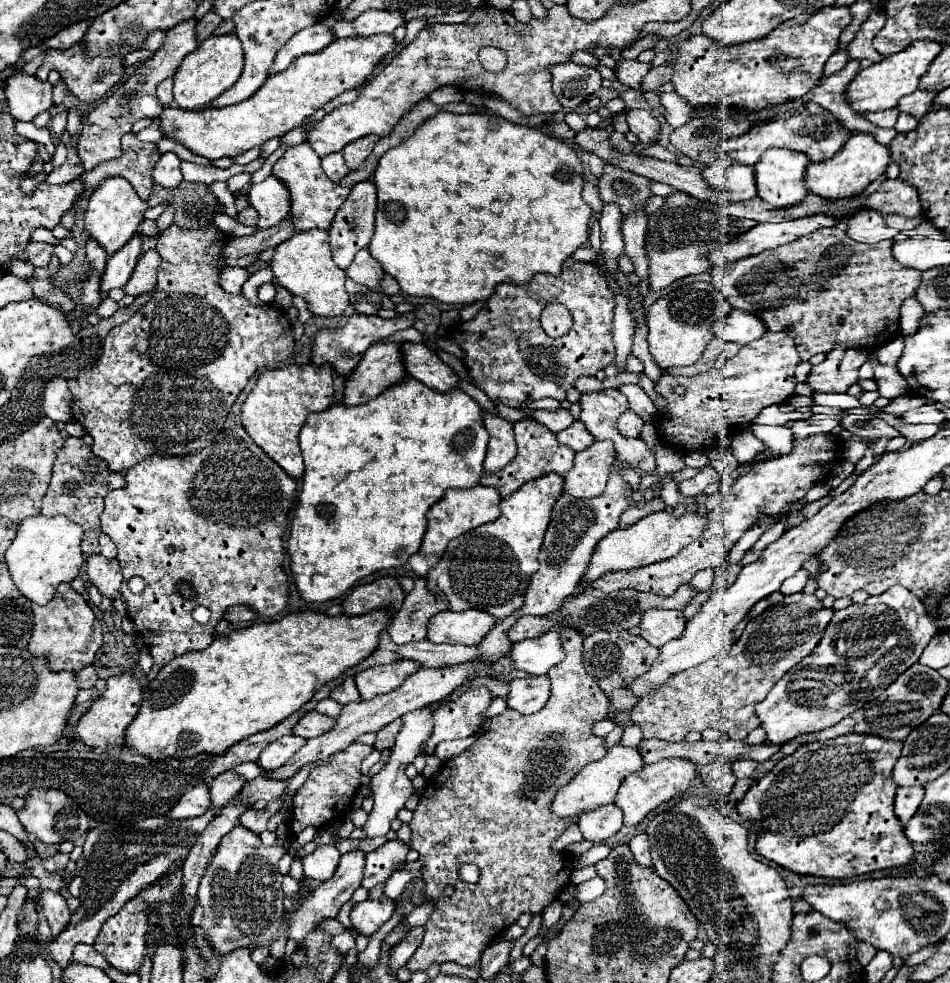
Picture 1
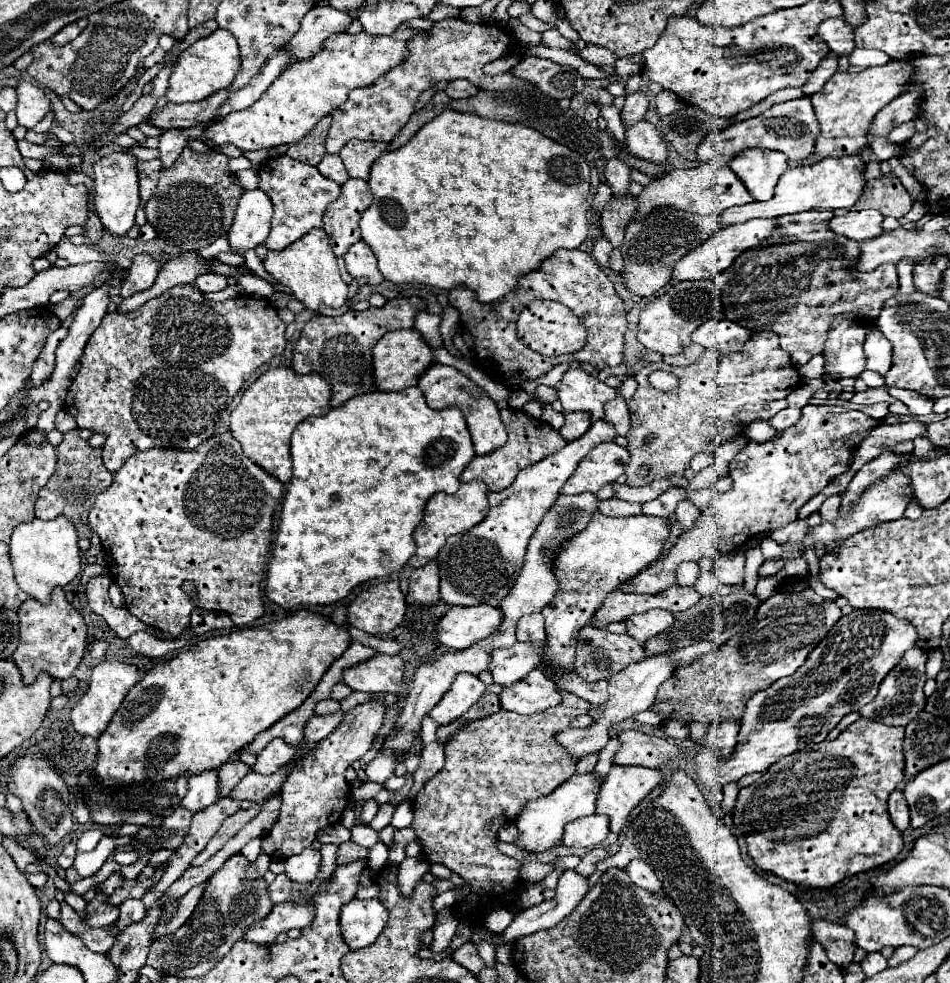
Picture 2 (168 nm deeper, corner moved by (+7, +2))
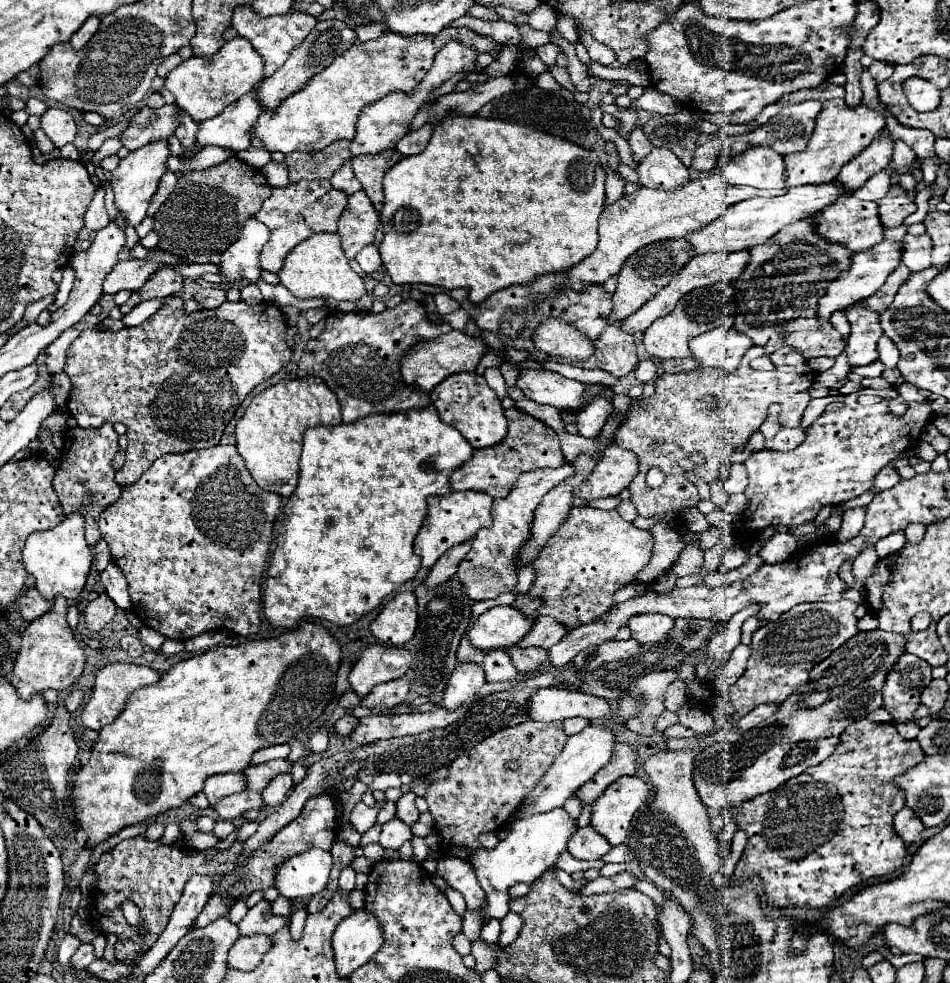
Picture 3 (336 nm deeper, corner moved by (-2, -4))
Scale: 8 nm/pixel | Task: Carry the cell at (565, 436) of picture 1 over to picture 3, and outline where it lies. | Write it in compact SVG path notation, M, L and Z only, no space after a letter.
M608 399L592 401L588 407L580 409L576 415L578 433L582 437L598 437L602 427L606 425L610 413L612 413L612 403Z

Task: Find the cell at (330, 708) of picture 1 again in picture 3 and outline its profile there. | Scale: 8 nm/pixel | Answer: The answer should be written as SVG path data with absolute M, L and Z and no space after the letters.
M344 715L344 717L340 717L340 719L334 723L334 729L336 729L336 733L338 733L340 737L346 737L346 735L354 729L356 723L358 723L356 717L352 717L352 715Z

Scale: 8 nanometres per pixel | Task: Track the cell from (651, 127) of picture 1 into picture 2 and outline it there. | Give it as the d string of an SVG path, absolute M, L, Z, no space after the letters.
M639 121L625 133L627 153L637 159L651 161L655 165L663 165L667 161L667 145L653 123Z

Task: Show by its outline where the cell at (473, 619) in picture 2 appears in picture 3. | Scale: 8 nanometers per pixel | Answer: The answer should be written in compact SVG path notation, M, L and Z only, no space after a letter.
M494 607L484 611L466 631L468 641L480 651L504 649L516 645L532 627L534 619L526 619L514 607Z

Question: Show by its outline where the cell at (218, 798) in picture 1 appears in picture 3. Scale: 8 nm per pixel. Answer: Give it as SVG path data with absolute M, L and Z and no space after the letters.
M280 759L280 761L272 761L272 763L262 763L262 765L248 765L244 769L244 777L246 777L246 783L248 783L248 789L252 791L264 791L264 787L268 785L268 781L282 773L282 771L290 771L292 763L286 761L286 759Z

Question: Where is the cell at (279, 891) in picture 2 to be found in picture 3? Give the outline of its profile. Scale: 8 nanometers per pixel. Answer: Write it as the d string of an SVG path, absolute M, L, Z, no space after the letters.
M276 897L276 901L272 901L272 913L274 915L290 915L292 913L292 903L286 897Z

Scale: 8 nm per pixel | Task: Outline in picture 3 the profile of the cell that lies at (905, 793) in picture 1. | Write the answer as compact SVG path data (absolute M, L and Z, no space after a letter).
M904 807L894 817L894 829L906 843L912 843L924 831L924 823L920 823L918 815L910 807Z

